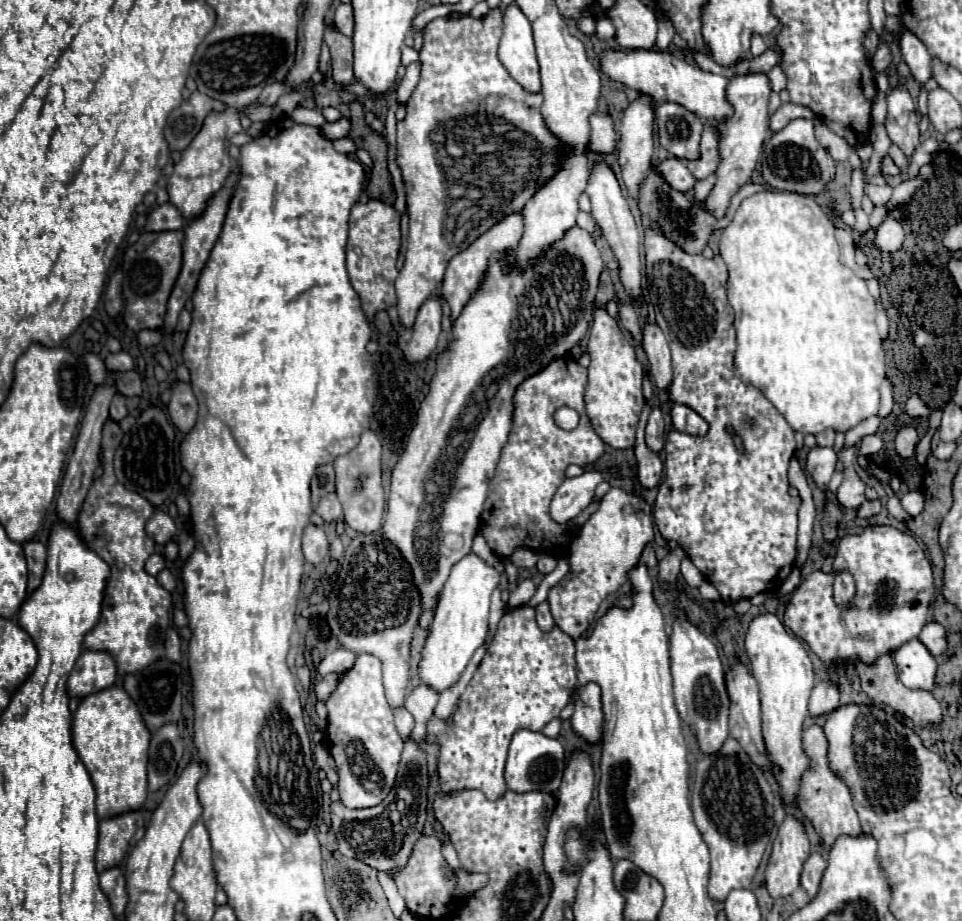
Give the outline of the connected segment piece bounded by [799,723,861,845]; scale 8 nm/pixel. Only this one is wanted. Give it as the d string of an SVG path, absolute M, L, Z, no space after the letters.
M813 723L809 729L805 729L805 733L803 733L803 751L809 757L809 767L805 769L805 773L801 777L801 783L799 783L799 809L801 809L801 813L813 823L815 831L819 833L819 837L827 845L833 845L837 841L837 837L841 837L841 835L851 835L851 837L861 835L859 817L853 809L849 789L829 769L827 737L825 737L825 733L819 725Z

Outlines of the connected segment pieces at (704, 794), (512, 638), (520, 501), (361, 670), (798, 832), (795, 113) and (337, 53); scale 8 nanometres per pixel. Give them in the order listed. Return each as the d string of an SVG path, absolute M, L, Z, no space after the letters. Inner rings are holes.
M733 737L725 741L719 753L705 755L697 763L691 811L711 855L709 897L713 901L725 901L733 889L751 887L773 829L773 801L775 795L767 775L743 753Z
M521 605L513 613L505 613L483 661L459 697L457 711L449 719L437 719L433 715L427 723L427 741L439 745L437 773L441 791L451 793L455 789L479 789L485 797L499 799L507 791L503 769L513 733L517 729L541 731L549 721L557 719L561 709L567 705L575 685L575 641L557 625L551 631L541 631L535 623L535 609L531 605Z
M561 357L535 377L529 377L515 393L513 431L503 447L495 477L489 483L489 497L481 513L481 531L499 557L509 557L515 547L549 551L557 557L565 557L569 541L581 523L585 523L597 509L597 503L591 503L579 517L565 525L557 525L549 517L549 503L565 479L565 469L571 463L597 461L605 449L605 443L585 415L585 383L587 369L571 357ZM561 407L581 409L581 421L575 429L565 431L555 425L553 415Z
M359 655L355 659L355 665L343 673L337 689L329 697L327 711L327 743L337 763L339 793L343 805L351 809L379 805L395 783L403 739L395 729L393 711L385 699L381 663L377 657Z
M787 815L779 827L765 873L767 891L773 897L791 895L799 887L799 875L809 853L811 845L803 823L795 815Z
M783 103L777 111L775 111L775 115L771 117L771 121L769 121L769 127L771 127L771 131L775 133L775 131L781 131L789 121L793 121L793 119L799 119L799 117L805 117L805 119L811 119L811 117L815 117L813 115L813 111L811 109L807 109L807 107L803 107L803 105L795 105L795 103Z
M335 27L325 29L325 43L331 51L331 65L333 65L333 81L339 85L355 83L353 77L353 43L349 37L339 33Z

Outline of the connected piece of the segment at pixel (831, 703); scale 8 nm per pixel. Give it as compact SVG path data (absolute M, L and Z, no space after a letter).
M821 681L815 685L809 699L809 717L817 719L819 715L827 715L839 707L839 689L831 681Z

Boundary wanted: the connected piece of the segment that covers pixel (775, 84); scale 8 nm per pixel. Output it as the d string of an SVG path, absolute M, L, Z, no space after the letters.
M775 65L775 67L767 73L767 77L769 77L769 85L771 85L773 91L781 91L781 89L785 89L787 79L785 79L785 73L783 73L783 69L781 69L779 65Z

